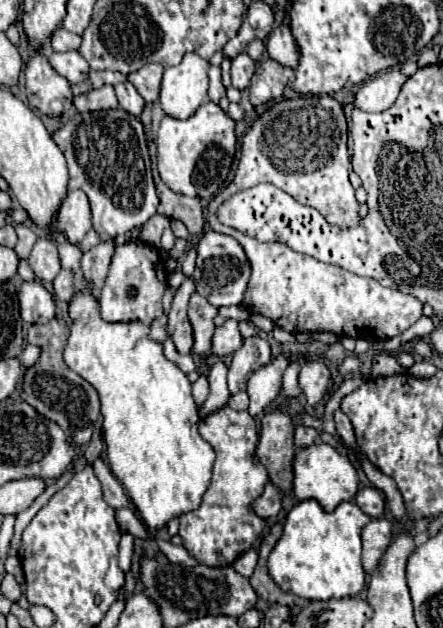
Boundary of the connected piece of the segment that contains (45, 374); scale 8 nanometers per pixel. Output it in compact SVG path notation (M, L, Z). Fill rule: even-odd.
M51 319L45 325L31 325L27 341L41 347L39 361L25 371L23 379L23 399L37 409L37 413L45 415L47 419L53 419L61 425L61 429L73 439L77 445L85 445L91 439L93 423L99 419L99 397L97 391L81 379L77 373L69 371L69 367L63 361L63 349L69 337L69 329L63 321Z

